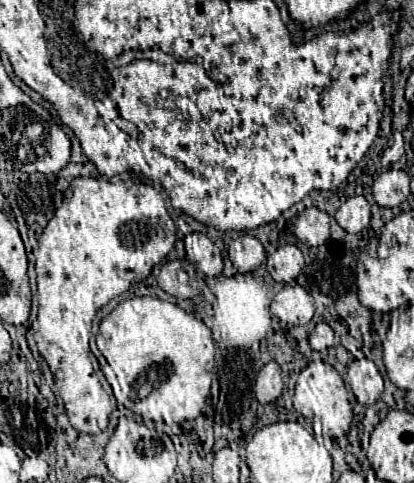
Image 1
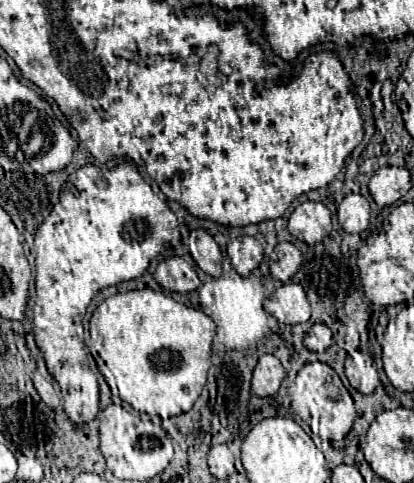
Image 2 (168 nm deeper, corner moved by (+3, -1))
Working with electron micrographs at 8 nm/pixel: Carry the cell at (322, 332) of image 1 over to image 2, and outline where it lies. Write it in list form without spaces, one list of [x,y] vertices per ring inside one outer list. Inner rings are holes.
[[[314,324],[304,334],[304,346],[316,354],[322,354],[326,348],[332,346],[332,332],[326,324]]]

